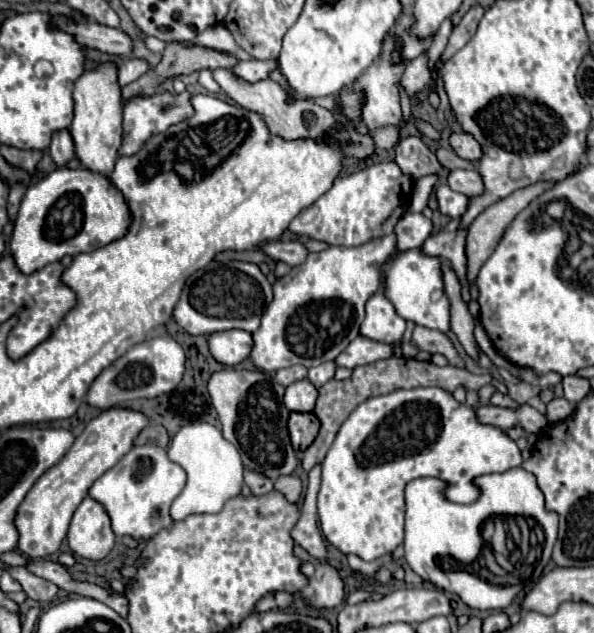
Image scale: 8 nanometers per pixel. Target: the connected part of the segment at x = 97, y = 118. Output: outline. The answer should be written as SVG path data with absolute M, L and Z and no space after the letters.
M101 63L95 71L85 71L73 91L75 99L75 119L69 129L75 141L75 155L81 159L81 167L109 177L119 155L121 133L123 133L123 109L121 109L121 89L117 85L117 67L113 63Z

